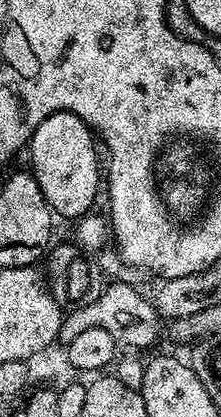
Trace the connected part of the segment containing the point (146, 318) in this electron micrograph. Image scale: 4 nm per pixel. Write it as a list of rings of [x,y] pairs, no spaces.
[[[111,281],[110,287],[103,289],[93,302],[83,301],[75,305],[63,317],[62,327],[58,333],[58,342],[69,344],[80,336],[80,332],[88,332],[88,328],[104,328],[114,337],[115,343],[126,346],[135,346],[135,351],[142,352],[145,346],[150,346],[158,338],[164,326],[163,319],[158,317],[158,310],[149,297],[141,294],[139,287],[130,287],[128,284]]]

